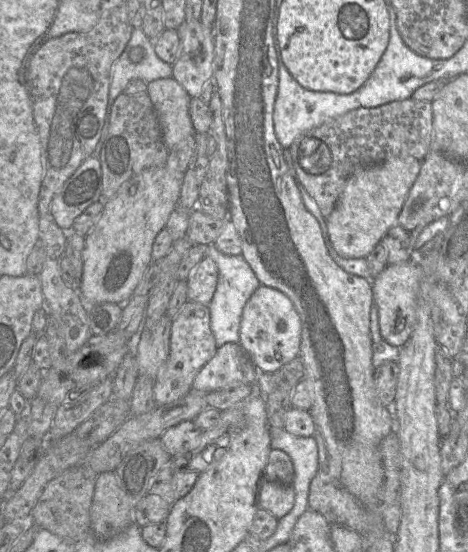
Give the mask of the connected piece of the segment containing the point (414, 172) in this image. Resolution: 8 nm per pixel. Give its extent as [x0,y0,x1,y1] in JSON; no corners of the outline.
[326,157,422,258]

